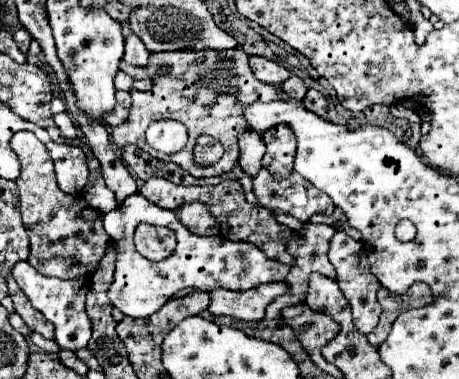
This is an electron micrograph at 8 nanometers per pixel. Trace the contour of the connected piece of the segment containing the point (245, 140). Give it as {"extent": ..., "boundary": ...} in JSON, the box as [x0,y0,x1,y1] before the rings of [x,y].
{"extent":[240,131,266,177],"boundary":[[[246,131],[246,135],[240,135],[240,167],[250,173],[252,177],[258,173],[260,169],[260,161],[262,155],[266,151],[266,143],[262,143],[262,135],[258,135],[256,131]]]}

